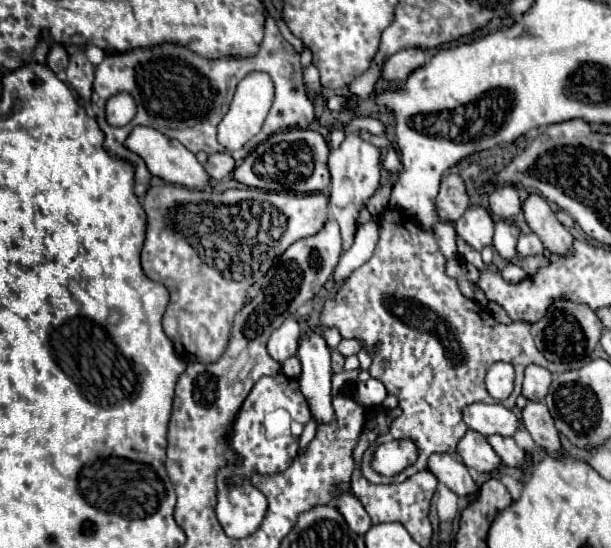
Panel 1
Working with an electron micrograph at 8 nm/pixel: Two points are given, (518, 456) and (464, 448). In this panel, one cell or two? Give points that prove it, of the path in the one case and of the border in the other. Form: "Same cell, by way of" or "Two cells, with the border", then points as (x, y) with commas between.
Two cells, with the border (487, 437), (490, 446), (492, 446), (493, 448), (493, 451), (496, 451), (496, 454), (500, 456), (501, 462)

